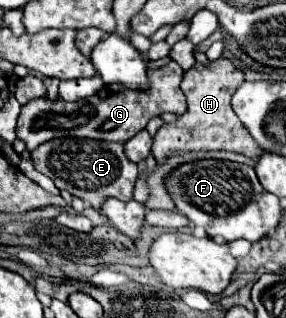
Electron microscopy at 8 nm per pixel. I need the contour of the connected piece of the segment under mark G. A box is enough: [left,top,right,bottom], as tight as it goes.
[16,61,186,151]

